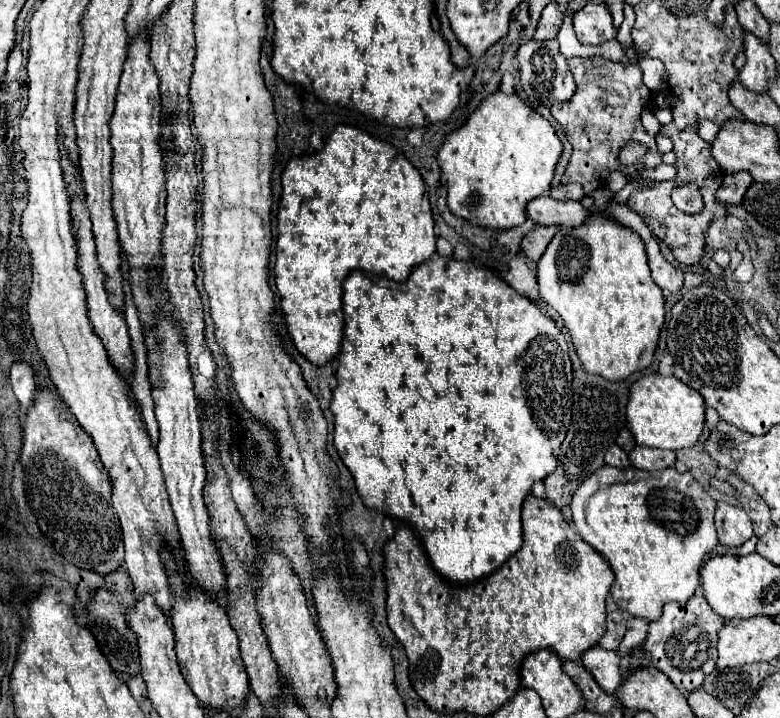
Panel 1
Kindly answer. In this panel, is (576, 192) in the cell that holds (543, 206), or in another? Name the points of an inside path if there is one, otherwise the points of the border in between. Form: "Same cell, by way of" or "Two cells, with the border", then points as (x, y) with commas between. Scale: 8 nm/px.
Two cells, with the border (549, 193), (554, 199), (580, 201)

